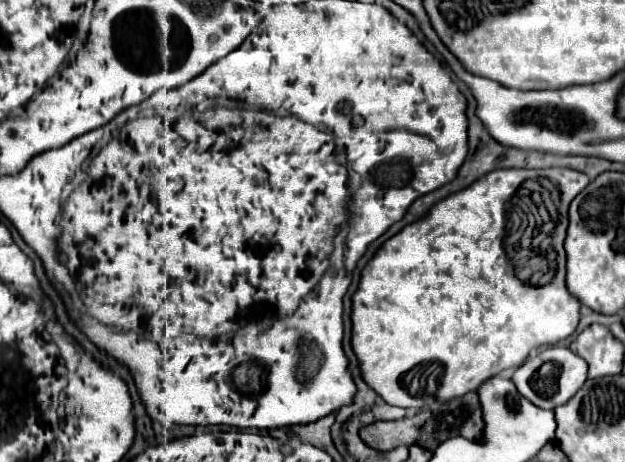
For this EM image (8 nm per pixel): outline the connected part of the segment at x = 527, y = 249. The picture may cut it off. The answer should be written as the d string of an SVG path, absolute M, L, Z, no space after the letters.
M502 169L502 171L490 171L490 175L484 175L474 185L438 201L428 211L426 217L406 225L400 233L390 237L362 269L358 289L352 297L352 315L350 315L352 317L352 349L354 349L356 359L360 363L360 373L362 373L362 379L366 381L366 385L370 389L374 389L390 405L420 409L420 407L432 405L432 401L448 401L454 397L462 397L468 391L476 391L486 379L498 375L500 371L510 369L510 367L514 367L514 369L520 367L526 361L526 357L530 355L530 351L544 347L544 345L554 345L554 343L566 339L568 335L572 335L578 327L580 303L566 291L566 252L562 249L562 243L566 238L569 223L570 201L588 183L590 183L588 175L574 171L574 169L538 169L538 171Z

